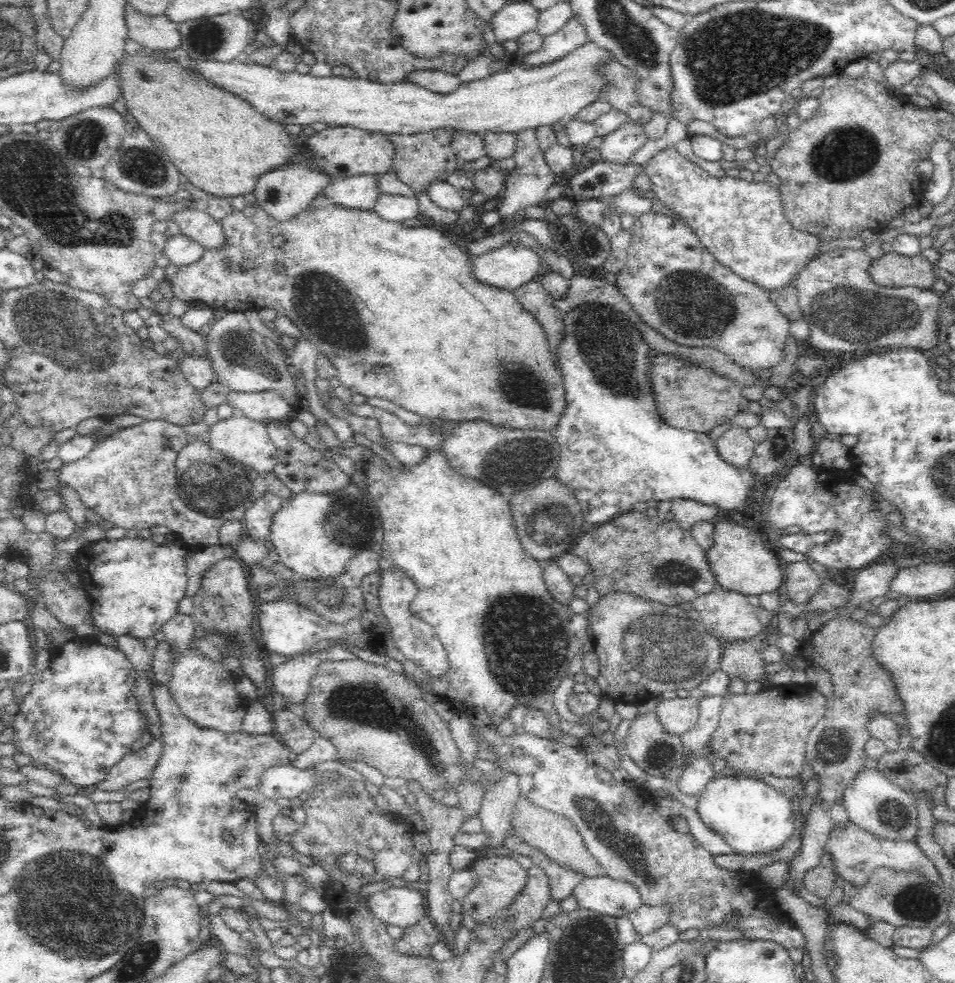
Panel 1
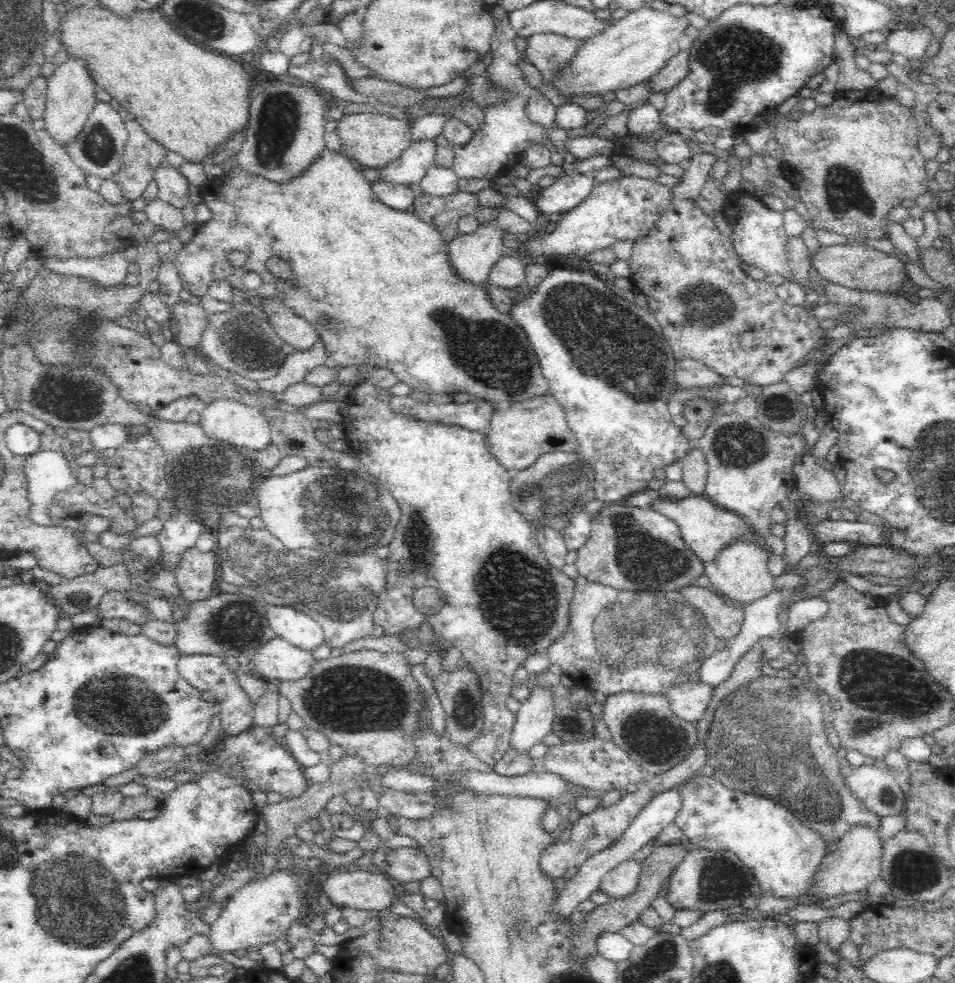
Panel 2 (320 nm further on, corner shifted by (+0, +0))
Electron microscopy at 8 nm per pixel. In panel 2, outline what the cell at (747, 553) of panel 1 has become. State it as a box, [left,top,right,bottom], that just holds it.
[648,493,757,563]

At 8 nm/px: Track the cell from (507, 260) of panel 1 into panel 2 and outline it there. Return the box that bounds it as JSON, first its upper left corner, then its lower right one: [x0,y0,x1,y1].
[523,174,673,260]

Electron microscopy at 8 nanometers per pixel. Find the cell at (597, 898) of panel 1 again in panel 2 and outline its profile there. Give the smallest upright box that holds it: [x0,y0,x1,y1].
[599,858,641,899]

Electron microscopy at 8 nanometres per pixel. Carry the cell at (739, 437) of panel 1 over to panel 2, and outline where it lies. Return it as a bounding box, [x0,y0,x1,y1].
[696,412,807,555]

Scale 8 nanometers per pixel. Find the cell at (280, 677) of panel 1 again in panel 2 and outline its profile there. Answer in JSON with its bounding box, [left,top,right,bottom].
[251,635,314,680]

